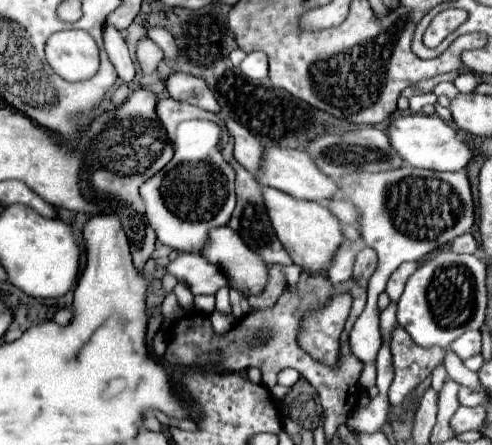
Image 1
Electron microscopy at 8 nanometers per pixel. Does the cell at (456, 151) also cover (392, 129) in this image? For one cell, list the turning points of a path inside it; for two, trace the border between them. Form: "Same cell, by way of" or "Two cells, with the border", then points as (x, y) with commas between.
Same cell, by way of (424, 145), (404, 135)

